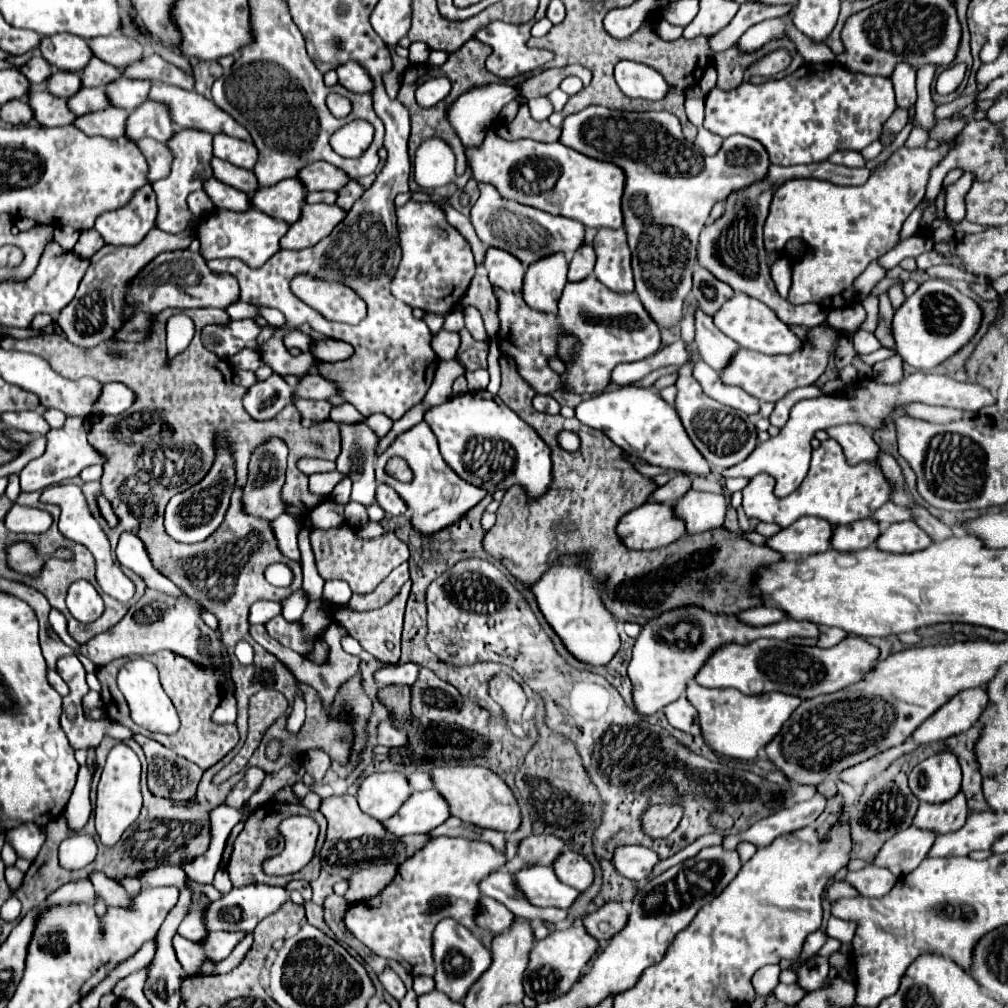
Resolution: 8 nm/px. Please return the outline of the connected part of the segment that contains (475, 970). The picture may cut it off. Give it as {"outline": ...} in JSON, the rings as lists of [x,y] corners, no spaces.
{"outline":[[[444,918],[438,922],[434,930],[434,962],[436,962],[436,990],[444,992],[452,1000],[462,1000],[468,988],[480,978],[480,974],[490,966],[490,950],[482,946],[482,942],[462,924],[452,918]]]}

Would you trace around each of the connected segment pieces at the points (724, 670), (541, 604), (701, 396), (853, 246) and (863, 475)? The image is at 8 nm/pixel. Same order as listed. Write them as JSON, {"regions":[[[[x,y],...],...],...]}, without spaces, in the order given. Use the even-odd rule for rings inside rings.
{"regions":[[[[858,636],[844,638],[840,644],[828,650],[816,646],[794,646],[774,638],[758,638],[750,644],[722,644],[722,648],[716,648],[714,654],[710,654],[710,660],[706,660],[704,668],[694,680],[704,688],[736,688],[744,694],[776,690],[800,698],[814,698],[854,684],[868,670],[872,670],[876,658],[878,648]]],[[[580,556],[560,558],[558,564],[554,564],[540,578],[540,582],[534,584],[532,592],[542,616],[558,634],[566,650],[582,664],[606,666],[620,648],[618,624],[610,616],[610,612],[602,606],[600,594],[592,576],[578,564],[580,564]]],[[[684,364],[678,370],[678,380],[676,380],[676,412],[686,428],[686,434],[694,442],[694,446],[700,452],[716,452],[716,466],[718,468],[730,468],[742,460],[746,460],[752,450],[756,448],[758,440],[758,430],[752,422],[752,418],[740,410],[726,408],[724,404],[716,402],[714,398],[706,396],[700,388],[700,384],[692,378],[692,364]]],[[[956,136],[948,142],[942,142],[934,150],[900,148],[886,160],[884,166],[876,168],[862,186],[834,186],[832,182],[822,180],[784,182],[774,194],[763,228],[764,245],[770,260],[768,264],[780,256],[774,254],[781,252],[792,238],[801,238],[805,244],[810,244],[808,254],[792,264],[788,302],[818,302],[828,308],[848,306],[852,296],[856,298],[852,286],[854,280],[872,260],[880,258],[902,242],[900,230],[904,220],[922,202],[934,164],[944,158],[946,150],[954,146],[954,142]]],[[[824,440],[820,448],[812,450],[812,462],[810,470],[800,484],[800,488],[792,494],[788,494],[784,500],[776,498],[772,494],[774,490],[774,478],[768,474],[754,476],[748,486],[742,490],[742,508],[748,518],[756,518],[760,522],[776,522],[778,526],[786,528],[800,516],[818,516],[824,520],[830,520],[834,526],[850,524],[856,520],[870,518],[874,510],[878,510],[882,504],[890,498],[890,484],[882,476],[880,468],[874,468],[874,464],[846,464],[846,456],[842,456],[842,448],[838,448],[836,440]]]]}

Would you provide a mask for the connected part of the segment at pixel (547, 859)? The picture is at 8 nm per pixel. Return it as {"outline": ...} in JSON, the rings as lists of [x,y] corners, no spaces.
{"outline":[[[542,834],[542,836],[528,836],[518,844],[516,856],[506,862],[510,872],[518,872],[520,868],[528,866],[550,866],[558,854],[564,850],[564,842],[556,836]]]}

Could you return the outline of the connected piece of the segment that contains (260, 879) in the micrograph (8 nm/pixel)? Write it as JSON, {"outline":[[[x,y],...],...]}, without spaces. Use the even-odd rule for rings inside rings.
{"outline":[[[268,802],[268,804],[264,804],[264,806],[260,806],[260,808],[256,808],[252,814],[250,814],[250,818],[246,820],[246,824],[244,824],[244,830],[238,834],[238,838],[234,840],[234,848],[232,848],[232,856],[230,856],[230,860],[228,860],[228,874],[230,874],[230,880],[232,880],[232,884],[238,888],[238,886],[246,886],[246,884],[254,884],[263,883],[272,886],[280,886],[283,887],[288,884],[292,880],[303,879],[308,880],[308,882],[312,882],[314,878],[318,878],[318,874],[321,871],[320,864],[320,849],[323,847],[327,830],[327,821],[323,814],[319,811],[310,811],[306,810],[306,808],[300,808],[300,806],[292,806],[292,804],[280,804],[280,802]],[[296,814],[308,814],[312,820],[315,820],[319,825],[320,832],[316,842],[316,851],[312,860],[298,873],[296,876],[280,876],[280,877],[270,877],[265,876],[263,872],[263,861],[267,857],[274,856],[282,851],[284,848],[284,839],[279,834],[278,826],[284,818],[288,818],[288,816],[296,816]],[[268,838],[274,838],[278,840],[278,845],[274,848],[268,848],[266,844],[266,840]]]}

